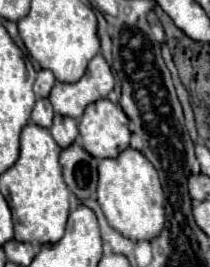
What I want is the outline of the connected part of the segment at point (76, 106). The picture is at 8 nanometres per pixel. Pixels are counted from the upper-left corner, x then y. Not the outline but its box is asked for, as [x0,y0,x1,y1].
[49,54,115,120]

